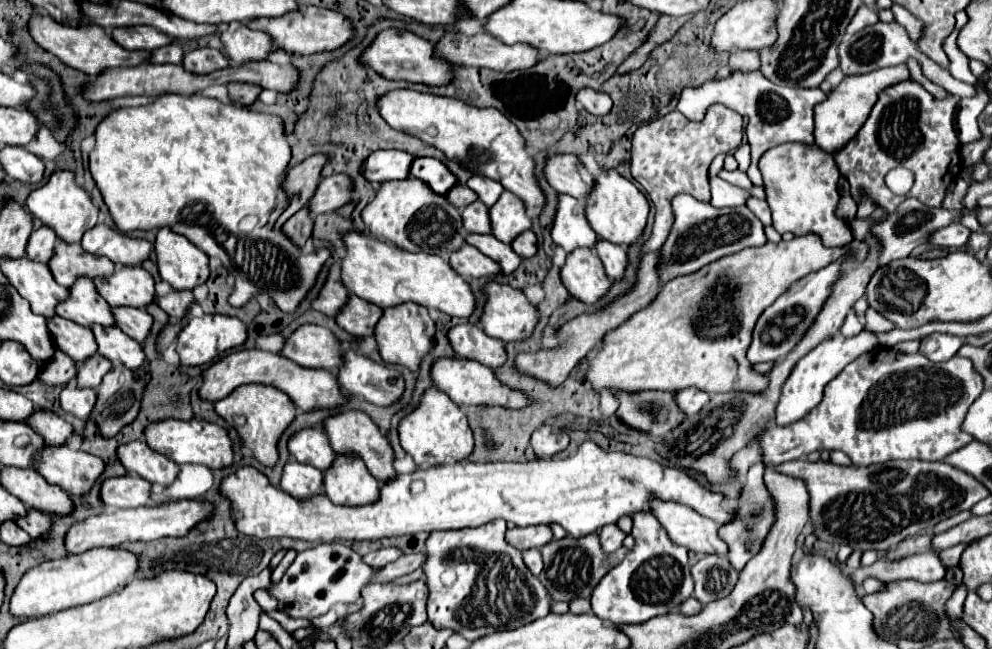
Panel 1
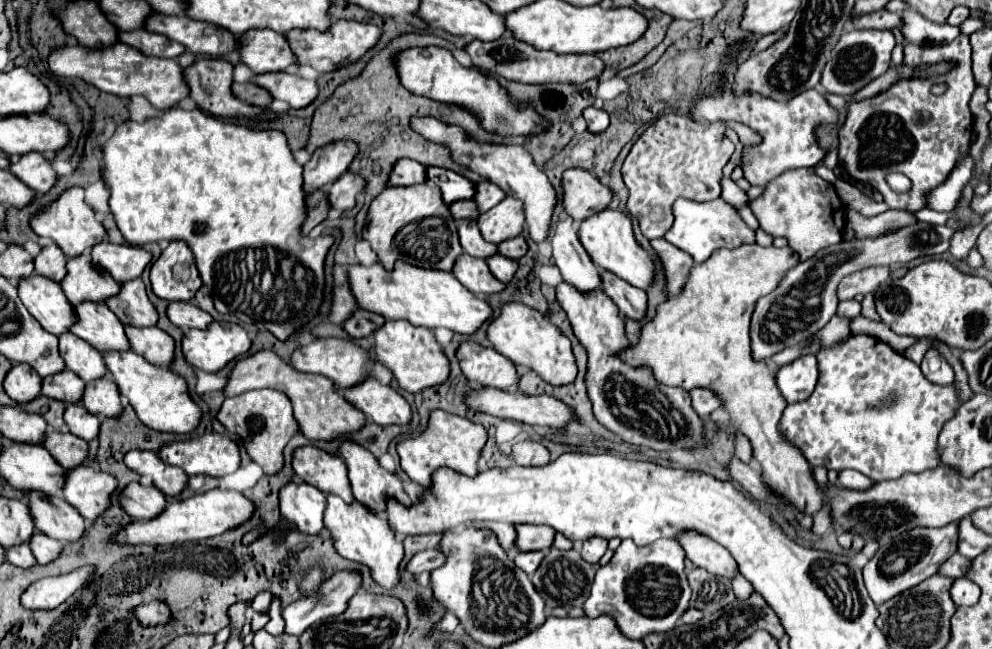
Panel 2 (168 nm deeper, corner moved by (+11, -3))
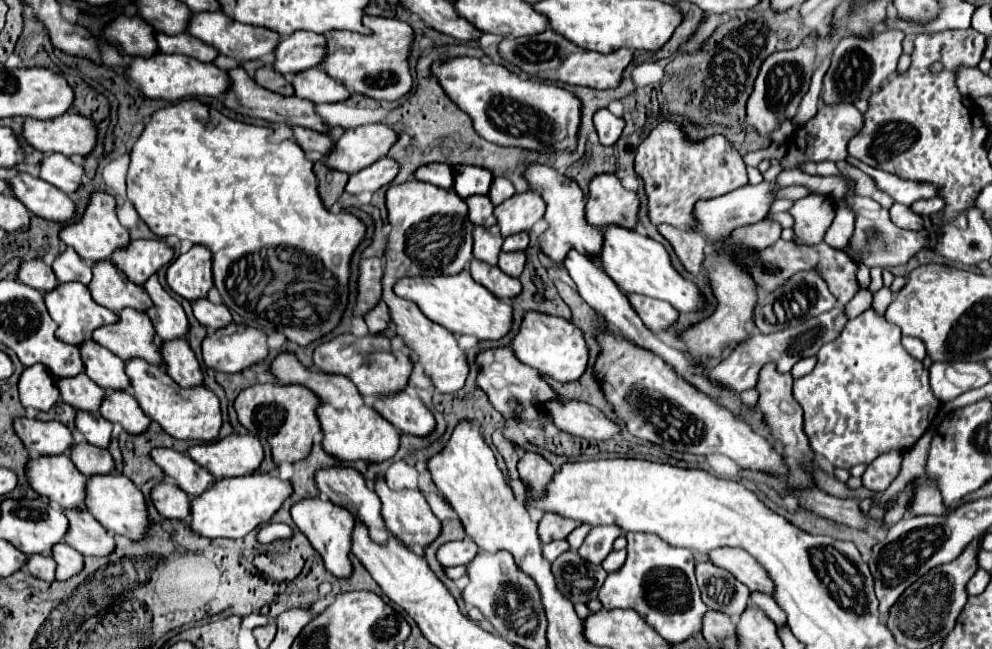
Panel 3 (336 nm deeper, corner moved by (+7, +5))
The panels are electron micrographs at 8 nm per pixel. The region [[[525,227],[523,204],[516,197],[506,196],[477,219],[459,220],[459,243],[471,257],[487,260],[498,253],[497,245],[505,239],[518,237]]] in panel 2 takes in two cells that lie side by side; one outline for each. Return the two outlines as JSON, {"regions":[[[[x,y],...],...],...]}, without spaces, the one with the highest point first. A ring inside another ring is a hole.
{"regions":[[[[506,196],[489,211],[479,214],[477,223],[484,240],[495,245],[505,239],[518,237],[525,227],[522,201]]],[[[477,219],[459,220],[457,230],[462,250],[469,256],[487,260],[491,255],[498,253],[497,245],[485,241],[482,237]]]]}

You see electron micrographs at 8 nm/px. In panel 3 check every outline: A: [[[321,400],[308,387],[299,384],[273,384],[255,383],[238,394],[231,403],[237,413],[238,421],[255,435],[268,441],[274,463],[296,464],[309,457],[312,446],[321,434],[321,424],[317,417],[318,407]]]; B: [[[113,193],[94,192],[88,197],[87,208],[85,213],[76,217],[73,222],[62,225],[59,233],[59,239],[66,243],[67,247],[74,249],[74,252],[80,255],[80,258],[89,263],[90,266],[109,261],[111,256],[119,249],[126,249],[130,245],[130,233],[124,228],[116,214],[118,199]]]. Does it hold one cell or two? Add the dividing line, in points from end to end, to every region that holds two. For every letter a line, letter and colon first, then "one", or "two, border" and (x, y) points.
A: one
B: one

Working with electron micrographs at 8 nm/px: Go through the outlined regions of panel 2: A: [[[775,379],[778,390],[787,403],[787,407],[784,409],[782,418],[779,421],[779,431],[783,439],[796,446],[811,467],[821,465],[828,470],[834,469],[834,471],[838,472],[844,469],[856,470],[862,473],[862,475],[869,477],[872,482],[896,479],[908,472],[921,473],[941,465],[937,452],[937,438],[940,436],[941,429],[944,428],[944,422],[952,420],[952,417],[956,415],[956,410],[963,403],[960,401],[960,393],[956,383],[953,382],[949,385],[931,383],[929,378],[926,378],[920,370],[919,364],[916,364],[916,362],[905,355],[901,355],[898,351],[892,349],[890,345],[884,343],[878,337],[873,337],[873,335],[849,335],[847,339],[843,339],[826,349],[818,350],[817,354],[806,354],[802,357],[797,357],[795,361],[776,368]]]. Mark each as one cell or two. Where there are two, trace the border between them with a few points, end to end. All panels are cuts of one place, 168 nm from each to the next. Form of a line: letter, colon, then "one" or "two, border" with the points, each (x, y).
A: two, border (816, 354), (818, 376), (813, 391), (803, 400), (787, 405)

